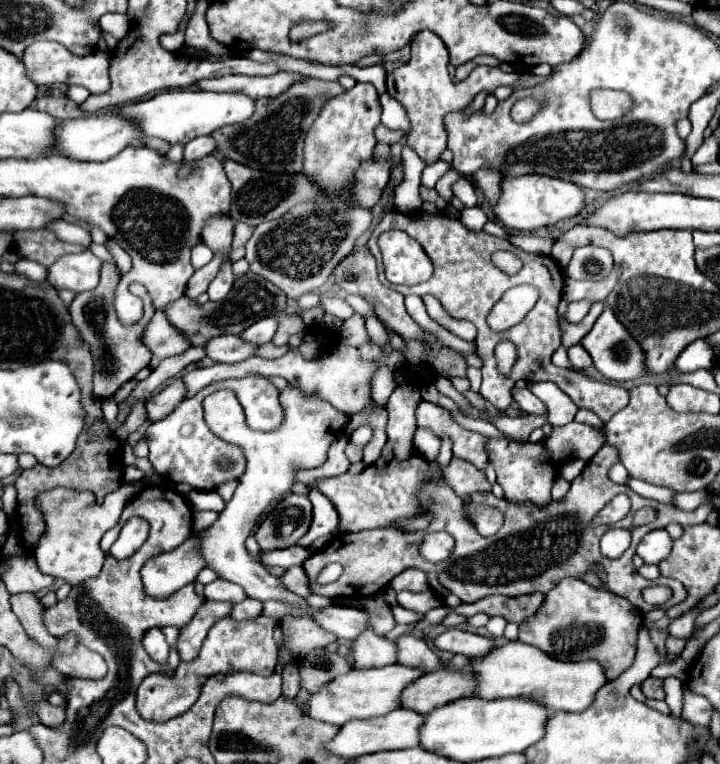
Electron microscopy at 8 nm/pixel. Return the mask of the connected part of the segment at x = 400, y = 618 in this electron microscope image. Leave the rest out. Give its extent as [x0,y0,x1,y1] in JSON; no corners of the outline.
[392,605,422,623]

